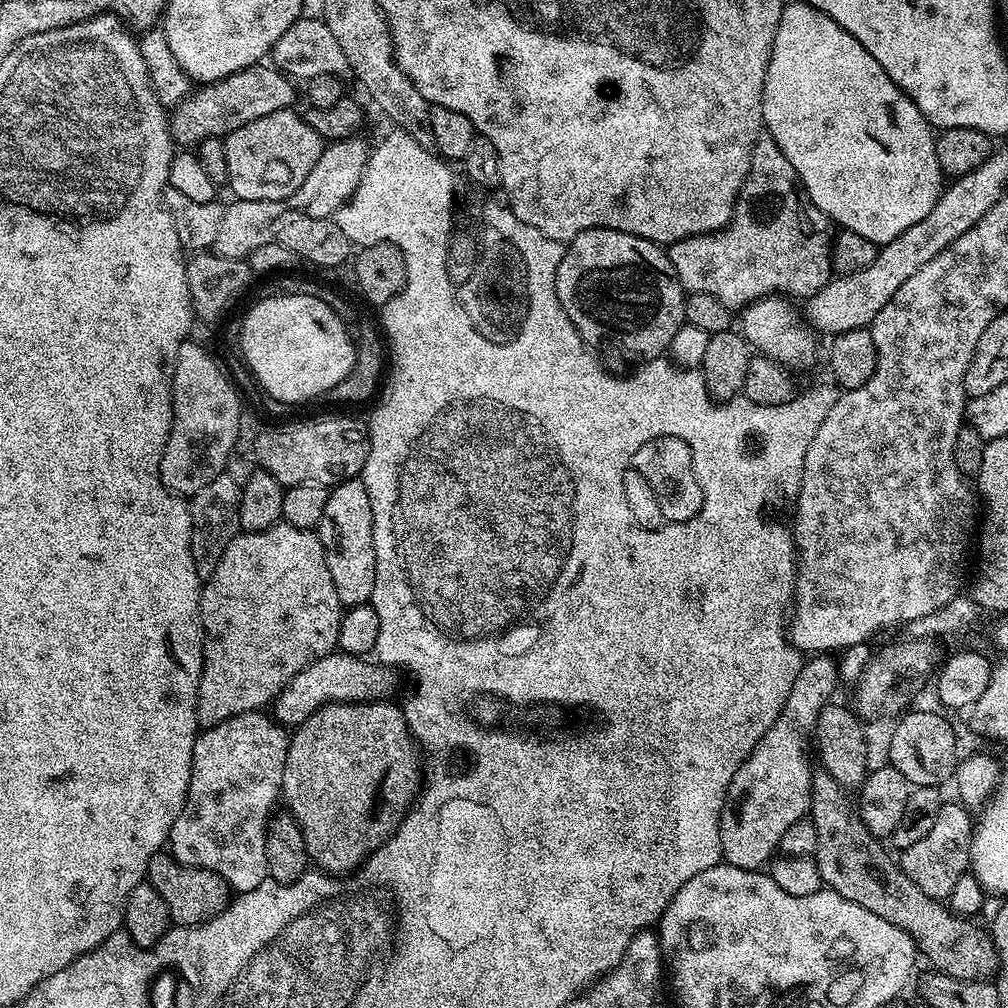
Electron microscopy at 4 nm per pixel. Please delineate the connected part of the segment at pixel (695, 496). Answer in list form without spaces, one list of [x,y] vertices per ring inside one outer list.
[[[673,436],[663,437],[657,444],[644,444],[632,456],[631,467],[640,471],[641,478],[648,483],[657,502],[664,504],[665,521],[681,524],[683,520],[694,518],[700,513],[704,504],[704,490],[698,479],[697,469],[696,472],[692,469],[692,463],[694,457],[686,442]]]

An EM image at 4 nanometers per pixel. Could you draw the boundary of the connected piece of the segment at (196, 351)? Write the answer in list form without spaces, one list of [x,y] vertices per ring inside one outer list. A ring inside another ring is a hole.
[[[184,343],[176,355],[176,367],[172,373],[172,429],[168,435],[168,444],[164,448],[164,454],[160,457],[160,481],[169,492],[175,492],[181,498],[195,496],[198,490],[202,490],[202,486],[209,484],[215,476],[221,475],[227,469],[224,467],[228,464],[228,455],[231,454],[232,447],[235,446],[236,439],[240,436],[240,396],[236,393],[235,386],[224,377],[223,370],[216,365],[215,358],[208,351],[209,349],[205,345]]]

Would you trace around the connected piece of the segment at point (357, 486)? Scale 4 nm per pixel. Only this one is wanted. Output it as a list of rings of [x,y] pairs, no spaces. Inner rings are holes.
[[[359,479],[343,481],[329,491],[326,510],[322,510],[318,525],[318,535],[326,554],[326,566],[330,570],[330,578],[334,578],[334,590],[338,590],[341,605],[349,609],[369,603],[376,577],[372,507]]]

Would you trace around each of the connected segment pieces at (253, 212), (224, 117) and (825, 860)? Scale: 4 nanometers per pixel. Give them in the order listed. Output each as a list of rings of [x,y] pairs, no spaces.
[[[311,167],[305,171],[302,186],[298,186],[289,200],[238,200],[233,199],[232,205],[229,203],[224,210],[222,226],[218,228],[218,238],[214,245],[214,251],[218,256],[243,260],[258,246],[266,246],[273,243],[276,223],[282,219],[286,213],[301,212],[310,214],[310,218],[332,218],[336,211],[355,194],[356,190],[350,190],[342,202],[338,202],[338,192],[332,190],[332,184],[322,182],[322,172]]]
[[[264,62],[252,64],[248,68],[243,68],[241,72],[215,80],[213,84],[197,87],[179,106],[171,109],[168,130],[172,134],[173,141],[180,146],[195,146],[201,144],[206,138],[229,136],[234,130],[254,122],[258,118],[266,118],[266,114],[274,114],[283,108],[291,109],[295,105],[292,103],[296,100],[295,86],[297,87],[279,68],[269,66]]]
[[[815,771],[812,775],[812,807],[810,821],[817,832],[817,850],[814,855],[821,885],[825,889],[842,894],[842,898],[850,898],[850,902],[858,902],[858,906],[866,906],[870,914],[878,914],[878,918],[886,918],[894,926],[898,926],[906,934],[910,934],[916,942],[917,949],[933,964],[935,971],[942,976],[959,980],[988,980],[998,972],[996,948],[987,931],[972,924],[971,919],[961,918],[953,914],[941,901],[933,900],[928,892],[918,890],[912,879],[900,869],[895,859],[888,860],[884,848],[877,837],[869,834],[858,819],[857,809],[847,800],[848,797],[840,784],[823,771]]]

